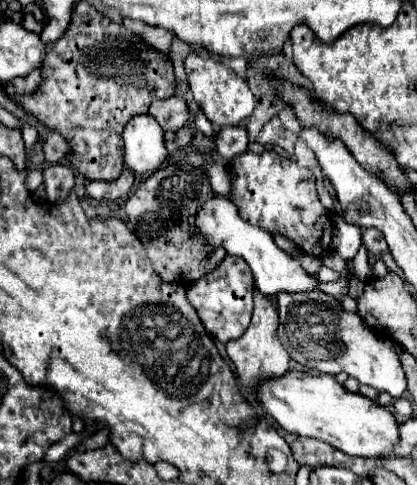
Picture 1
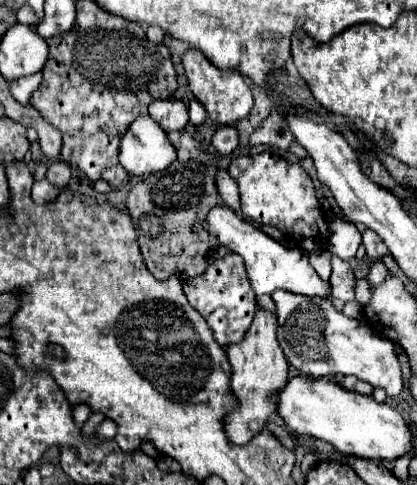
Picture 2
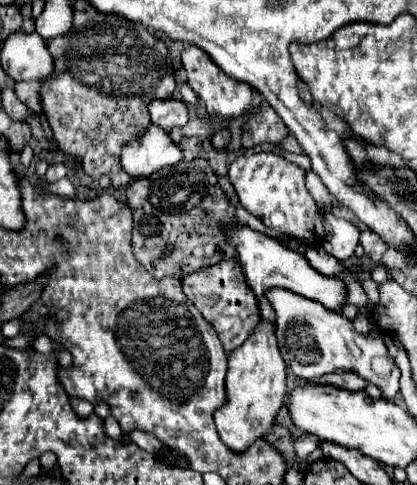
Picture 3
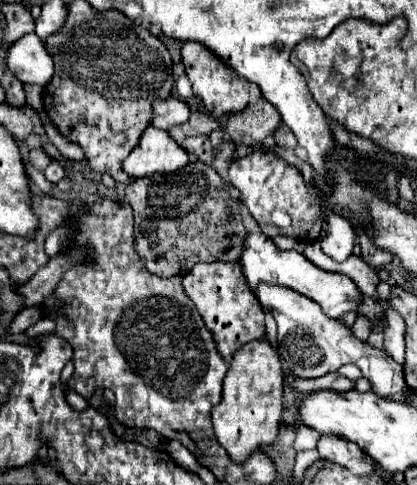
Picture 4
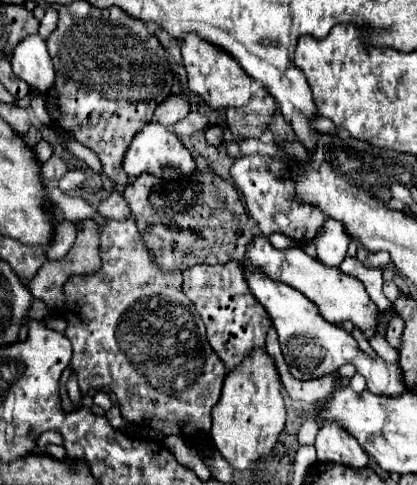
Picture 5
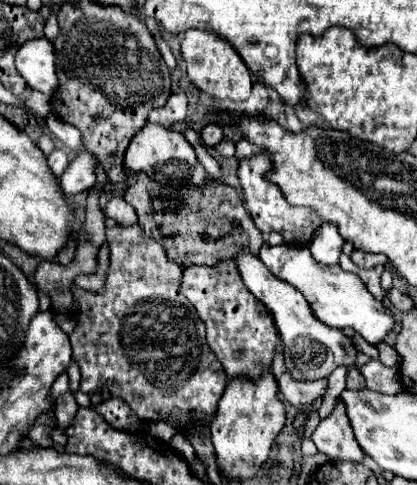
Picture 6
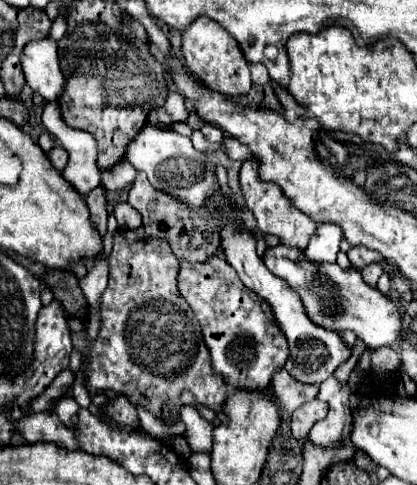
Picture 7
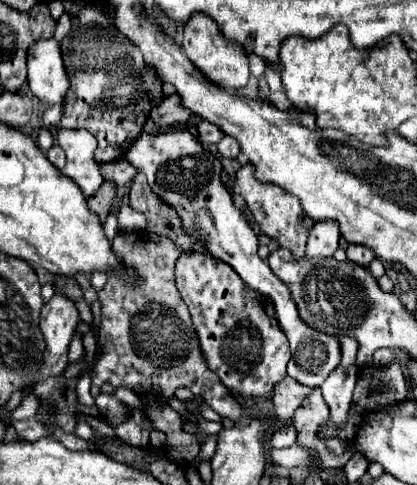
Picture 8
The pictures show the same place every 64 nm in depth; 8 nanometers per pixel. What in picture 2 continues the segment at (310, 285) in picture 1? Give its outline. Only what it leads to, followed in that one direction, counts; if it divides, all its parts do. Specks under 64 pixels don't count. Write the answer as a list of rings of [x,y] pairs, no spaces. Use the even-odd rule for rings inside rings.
[[[216,204],[208,212],[204,220],[204,230],[210,236],[214,236],[220,244],[224,244],[224,248],[244,258],[244,264],[248,268],[248,278],[252,280],[252,288],[256,296],[272,294],[274,290],[288,290],[288,292],[304,294],[304,296],[326,296],[330,292],[330,284],[320,280],[316,270],[310,266],[308,254],[304,250],[284,248],[280,242],[272,240],[266,232],[244,222],[232,208],[224,204]]]

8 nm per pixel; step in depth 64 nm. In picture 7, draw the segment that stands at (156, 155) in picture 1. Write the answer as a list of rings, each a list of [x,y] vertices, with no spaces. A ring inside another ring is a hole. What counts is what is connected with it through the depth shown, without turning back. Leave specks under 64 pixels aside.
[[[146,124],[136,134],[136,138],[128,144],[124,160],[128,160],[138,172],[144,170],[154,188],[160,188],[172,196],[184,198],[184,202],[190,208],[200,208],[208,200],[208,196],[214,196],[220,192],[220,184],[214,174],[214,162],[208,158],[208,154],[196,150],[190,138],[174,130],[164,130],[164,128]]]

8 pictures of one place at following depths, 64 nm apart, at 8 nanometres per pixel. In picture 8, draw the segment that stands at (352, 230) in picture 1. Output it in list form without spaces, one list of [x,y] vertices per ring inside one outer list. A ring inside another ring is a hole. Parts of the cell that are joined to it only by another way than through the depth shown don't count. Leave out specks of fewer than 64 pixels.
[[[326,220],[326,222],[316,222],[308,246],[306,246],[306,256],[308,258],[332,258],[340,240],[340,228],[336,222]]]

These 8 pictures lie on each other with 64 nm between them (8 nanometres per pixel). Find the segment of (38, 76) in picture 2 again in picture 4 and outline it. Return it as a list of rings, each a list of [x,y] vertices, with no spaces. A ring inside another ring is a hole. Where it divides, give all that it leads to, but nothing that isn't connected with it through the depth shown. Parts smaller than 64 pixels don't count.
[[[24,84],[24,92],[26,92],[28,106],[32,106],[34,110],[42,110],[42,86]]]

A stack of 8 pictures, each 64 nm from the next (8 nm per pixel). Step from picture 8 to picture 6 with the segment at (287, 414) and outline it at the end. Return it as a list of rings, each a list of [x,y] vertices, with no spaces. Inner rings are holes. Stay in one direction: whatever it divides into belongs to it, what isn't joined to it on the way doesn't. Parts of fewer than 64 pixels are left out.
[[[276,350],[276,356],[272,360],[272,374],[278,380],[278,386],[280,386],[280,392],[282,392],[284,400],[288,404],[292,404],[292,406],[310,406],[316,398],[324,396],[324,392],[328,388],[328,380],[326,378],[314,380],[314,382],[294,380],[290,376],[290,372],[286,370],[286,366],[284,366],[282,352],[278,352],[278,350]]]

